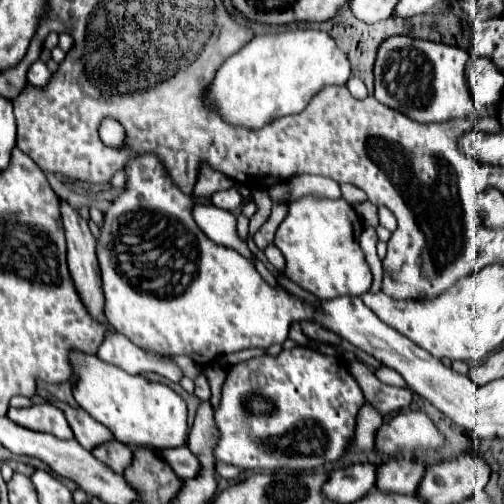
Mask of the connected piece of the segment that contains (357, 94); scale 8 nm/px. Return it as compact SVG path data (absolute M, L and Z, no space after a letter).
M351 78L351 80L347 82L347 88L349 88L349 92L351 92L351 96L353 96L353 98L359 98L359 100L363 100L363 98L367 96L367 88L365 88L365 84L363 84L361 80L355 80L355 78Z

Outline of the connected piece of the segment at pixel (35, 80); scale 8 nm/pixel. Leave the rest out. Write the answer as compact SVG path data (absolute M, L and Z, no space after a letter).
M37 60L37 62L29 68L29 74L27 74L27 78L29 78L29 82L31 82L33 86L45 86L45 84L49 82L49 76L51 76L51 72L47 70L47 66L45 66L41 60Z

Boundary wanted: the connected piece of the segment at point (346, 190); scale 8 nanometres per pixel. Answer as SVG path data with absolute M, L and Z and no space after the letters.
M341 184L341 192L343 192L343 198L349 202L349 204L357 204L361 200L365 200L365 192L357 186L351 186L351 184Z

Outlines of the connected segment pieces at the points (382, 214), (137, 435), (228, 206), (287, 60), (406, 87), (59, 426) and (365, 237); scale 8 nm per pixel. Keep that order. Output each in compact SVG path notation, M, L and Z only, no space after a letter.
M385 206L379 208L379 224L381 224L383 228L387 228L389 232L393 232L393 230L397 228L397 220L395 220L395 216L393 216L391 210L385 208Z
M75 352L71 354L71 362L75 368L75 376L71 378L71 382L77 404L97 422L107 426L119 442L131 448L151 446L161 450L177 448L187 442L187 404L169 386L151 382L139 374L127 374L117 366L101 362L97 356L83 356Z
M235 184L231 190L225 190L225 192L219 192L213 196L213 202L219 202L219 208L223 210L233 210L237 206L241 206L243 202L243 196L239 192L239 186Z
M289 30L279 34L265 34L255 36L245 44L239 52L229 56L229 60L223 62L223 66L217 70L213 82L205 90L205 106L213 112L217 112L227 124L243 126L243 128L263 128L265 124L289 116L299 114L307 108L309 100L325 86L331 84L345 84L351 76L349 60L345 52L335 44L335 40L323 32L323 30Z
M391 36L389 40L385 40L379 48L377 54L377 62L375 62L375 98L393 108L403 112L405 116L409 116L411 120L417 122L449 122L453 118L477 118L479 114L485 116L497 116L499 104L491 104L485 108L477 108L473 104L473 96L469 96L469 86L467 80L463 80L465 76L459 74L459 66L469 66L469 52L455 48L455 46L445 46L445 44L437 44L437 42L427 42L427 40L415 40L409 36Z
M49 402L35 404L29 408L9 408L7 418L11 418L13 422L17 422L29 430L47 432L61 440L73 438L73 432L69 428L69 422L65 420L65 414L61 412L61 408L57 408Z
M366 227L360 236L359 244L365 253L366 261L370 266L374 279L370 291L379 291L383 278L382 261L379 259L376 252L377 242L378 237L375 229Z

